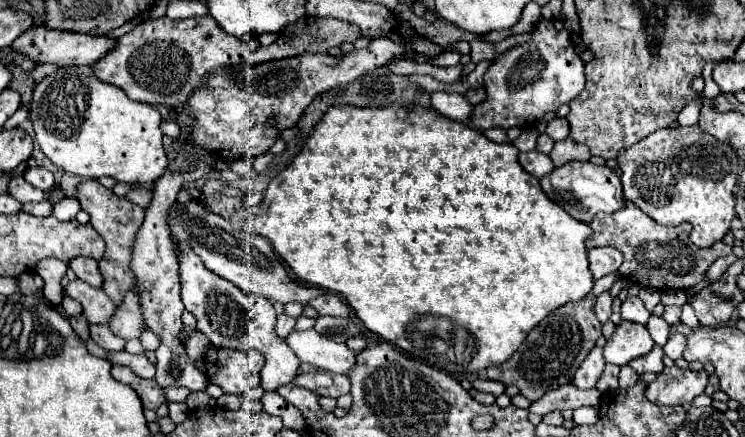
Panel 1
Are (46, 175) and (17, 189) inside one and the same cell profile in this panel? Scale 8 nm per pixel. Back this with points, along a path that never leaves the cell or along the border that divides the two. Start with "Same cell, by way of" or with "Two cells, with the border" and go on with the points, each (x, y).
Two cells, with the border (23, 176), (30, 184), (32, 184), (32, 186), (34, 186), (34, 188), (40, 189), (42, 190), (42, 192), (45, 192), (46, 194)

